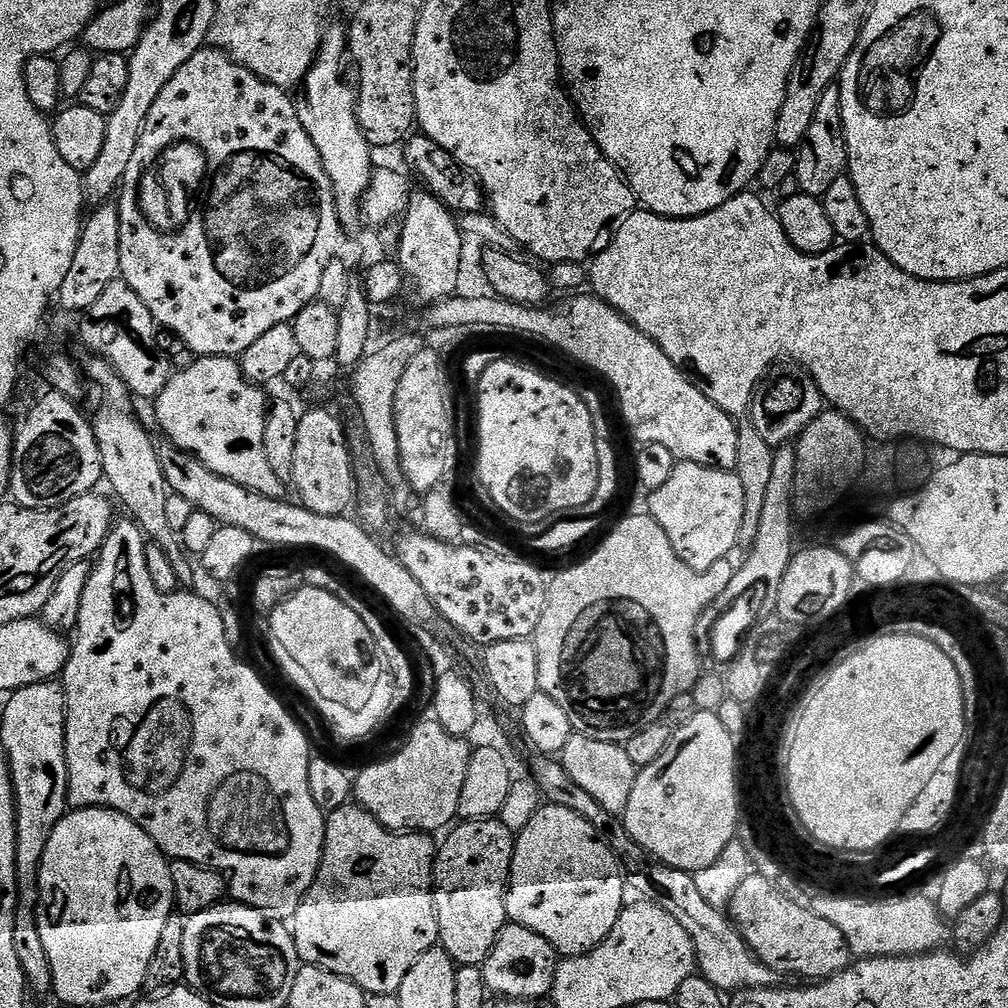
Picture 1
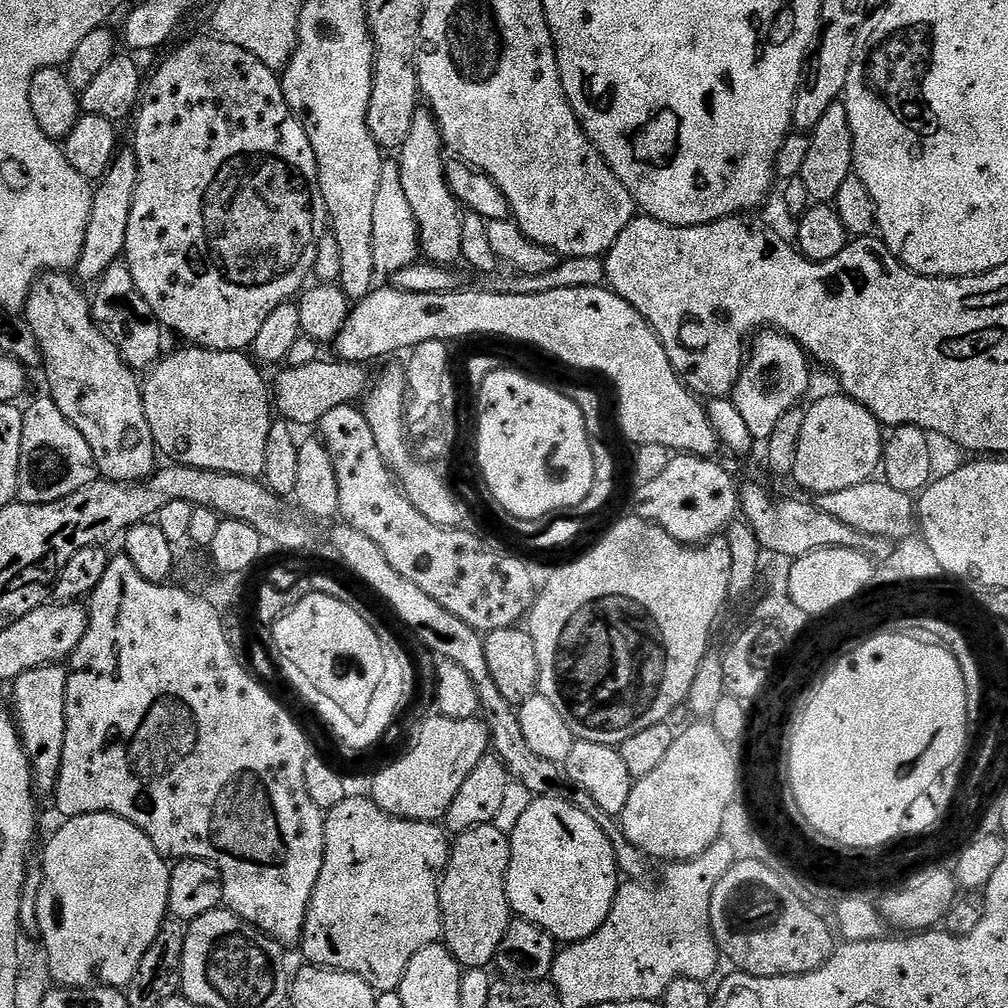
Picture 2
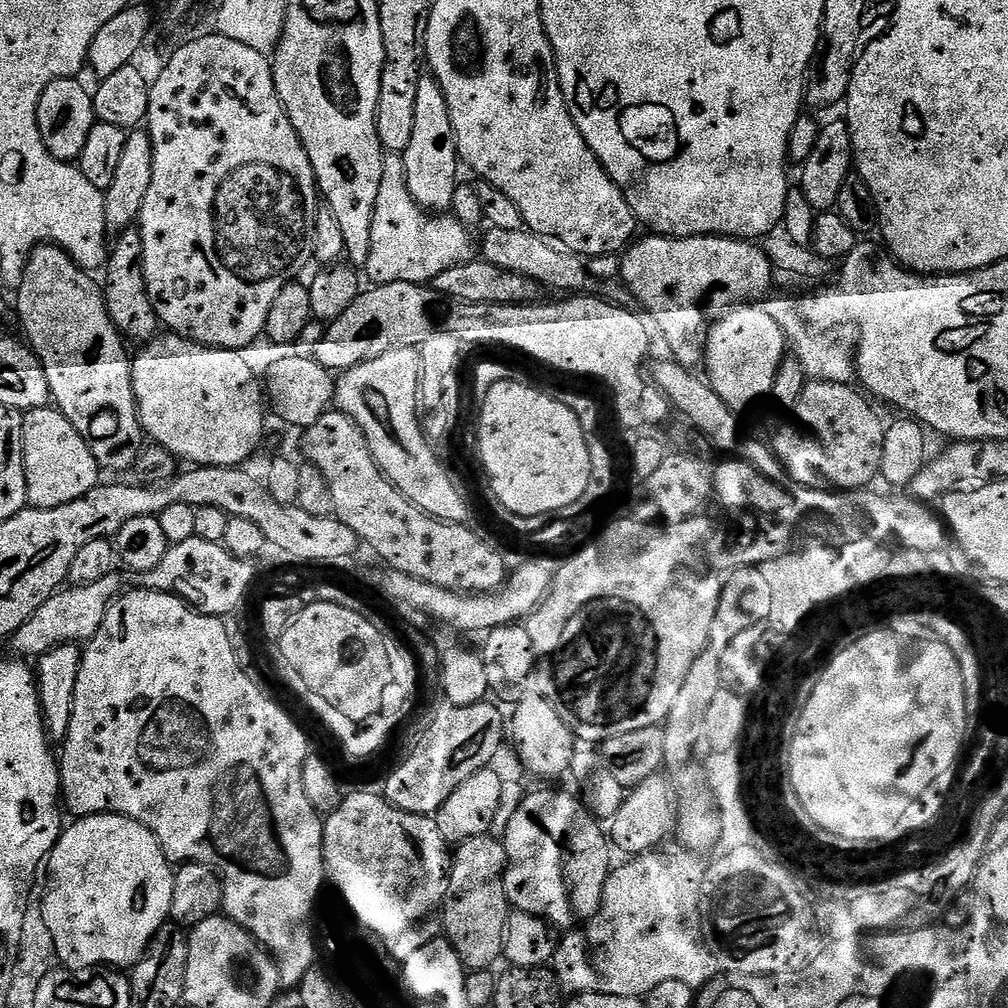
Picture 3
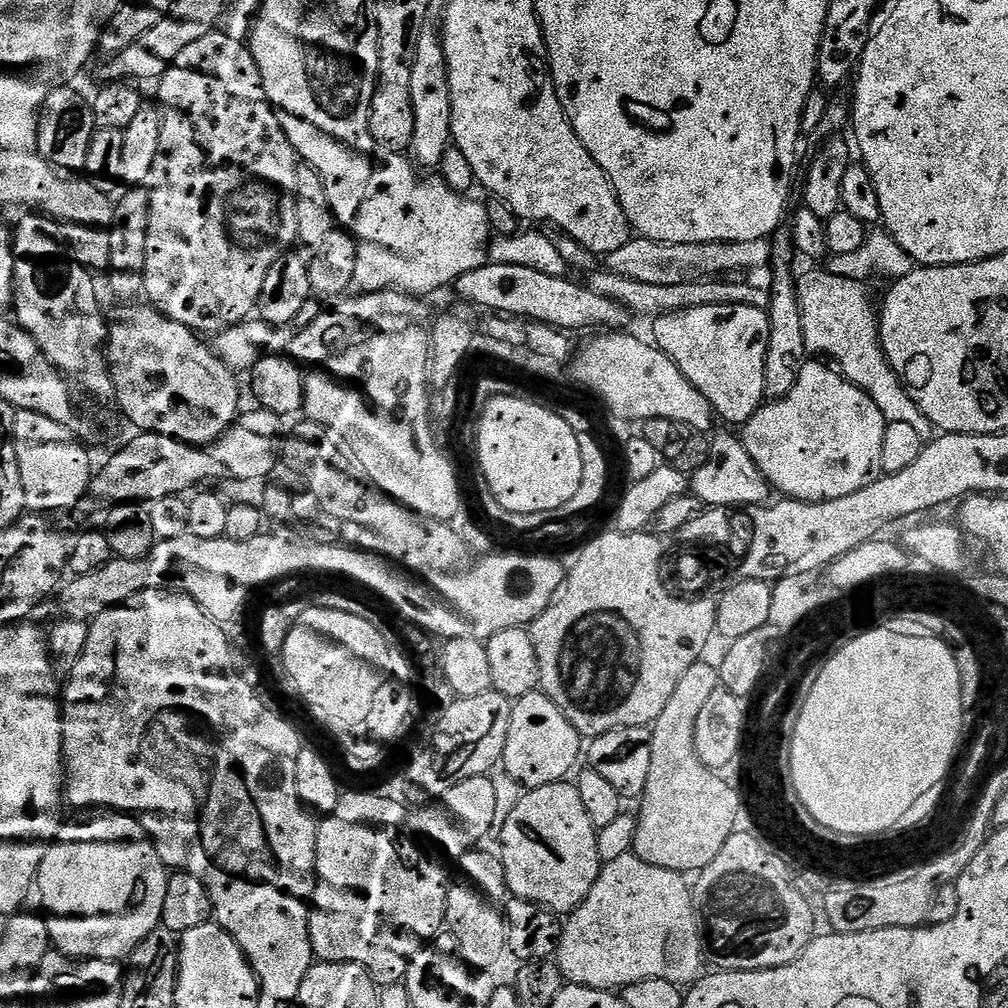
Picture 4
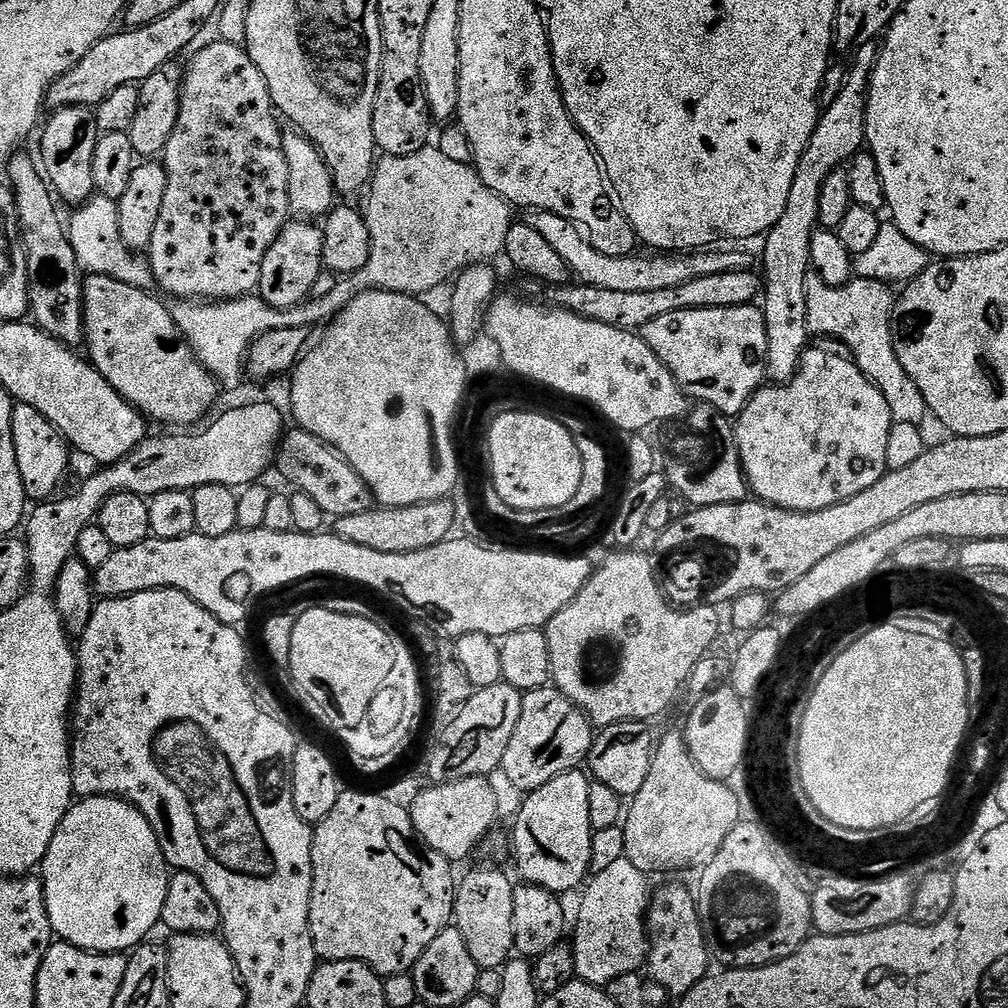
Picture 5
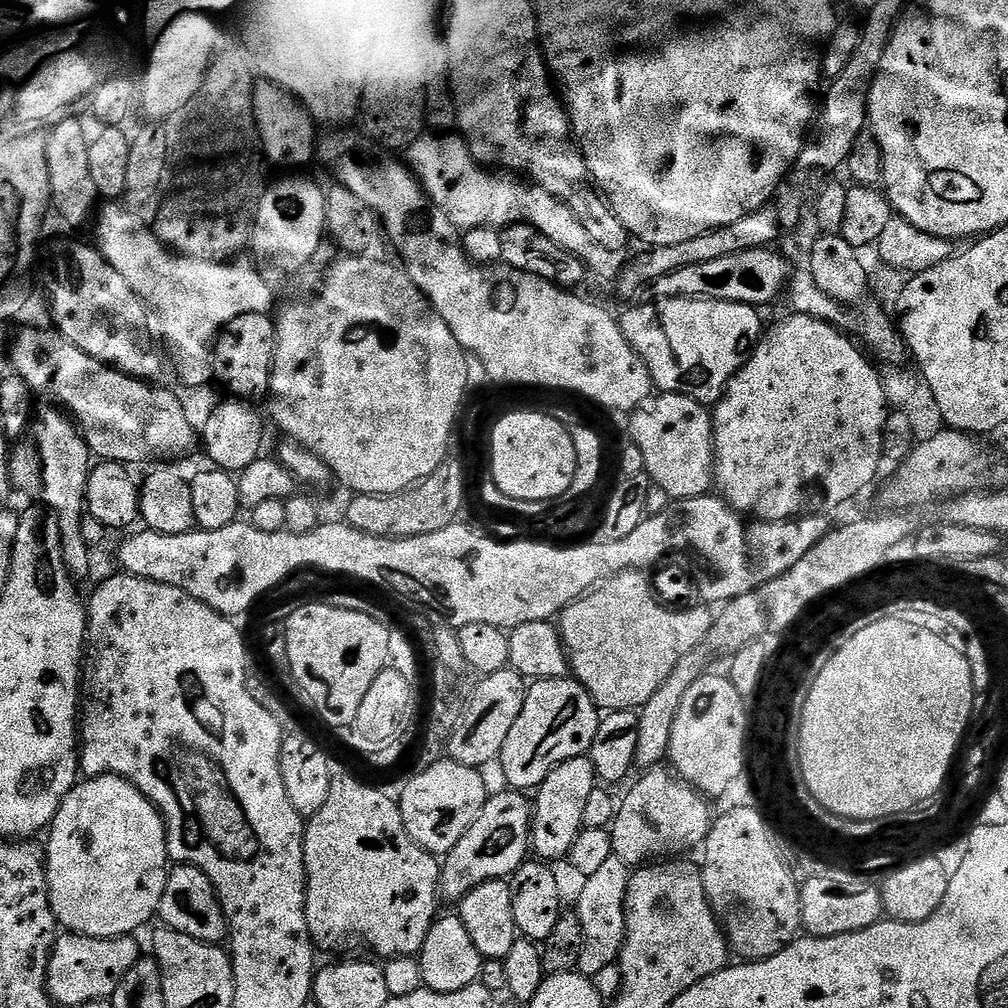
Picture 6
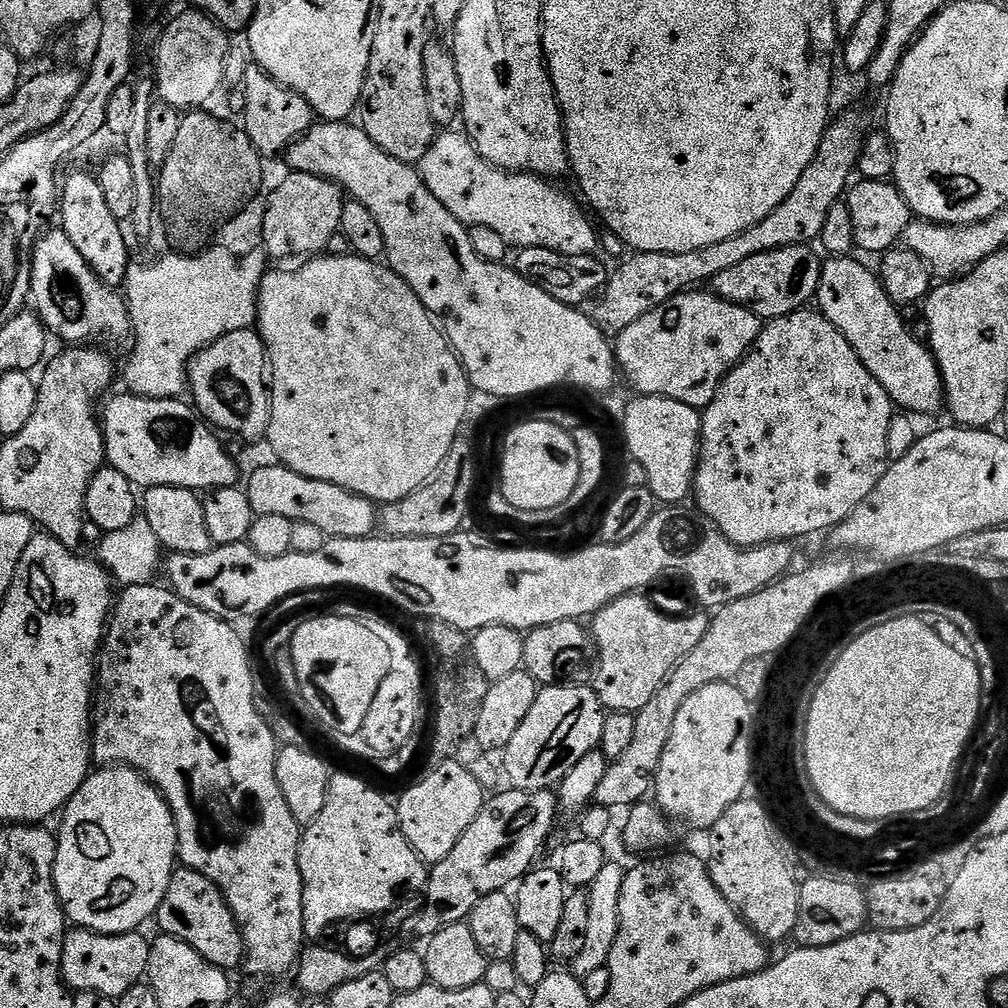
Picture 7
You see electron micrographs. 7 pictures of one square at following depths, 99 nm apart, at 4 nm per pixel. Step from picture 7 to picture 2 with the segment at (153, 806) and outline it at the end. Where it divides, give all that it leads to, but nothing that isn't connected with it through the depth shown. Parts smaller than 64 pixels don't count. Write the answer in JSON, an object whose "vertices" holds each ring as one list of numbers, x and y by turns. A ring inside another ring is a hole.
{"vertices":[[85,812,82,816,73,816,63,821,64,825,52,836,52,841,44,848,44,881,38,894,38,933,42,941,44,952,48,956,50,974,53,981,62,988,91,988,93,986,103,986,106,988,127,989,128,984,138,974,138,966,150,950,154,938,158,938,158,930,169,915,168,911,168,891,170,890,170,864,165,857,160,855,160,851,126,818,115,816,109,812]]}

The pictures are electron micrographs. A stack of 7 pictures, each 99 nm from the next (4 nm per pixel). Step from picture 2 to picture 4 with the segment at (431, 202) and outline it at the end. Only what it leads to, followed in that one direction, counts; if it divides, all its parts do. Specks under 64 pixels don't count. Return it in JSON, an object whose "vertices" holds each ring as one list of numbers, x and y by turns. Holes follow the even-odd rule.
{"vertices":[[425,30,416,43,416,61,412,63,410,92,414,110,414,138,410,156,421,169,439,169,452,140,452,91,445,44,439,35]]}

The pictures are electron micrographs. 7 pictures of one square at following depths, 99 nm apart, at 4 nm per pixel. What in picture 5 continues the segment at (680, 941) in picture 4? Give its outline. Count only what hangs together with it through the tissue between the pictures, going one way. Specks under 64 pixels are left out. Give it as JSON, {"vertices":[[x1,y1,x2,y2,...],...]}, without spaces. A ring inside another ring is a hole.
{"vertices":[[626,859,595,873,595,879,597,885,589,883,583,889,585,892,580,900,580,914,584,919,577,922,576,937,571,937,570,943,576,976,586,984,607,986,614,982,614,978,637,971,638,966,647,961,646,913,650,903,650,880]]}

